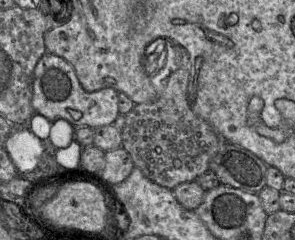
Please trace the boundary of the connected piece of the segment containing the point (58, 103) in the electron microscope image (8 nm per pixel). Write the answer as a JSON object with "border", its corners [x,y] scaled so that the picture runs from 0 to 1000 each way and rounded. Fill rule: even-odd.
{"border":[[[156,217],[115,288],[108,446],[119,471],[176,513],[217,496],[251,533],[298,525],[332,533],[380,517],[400,488],[400,388],[383,367],[295,383],[275,358],[251,283],[217,242]]]}

